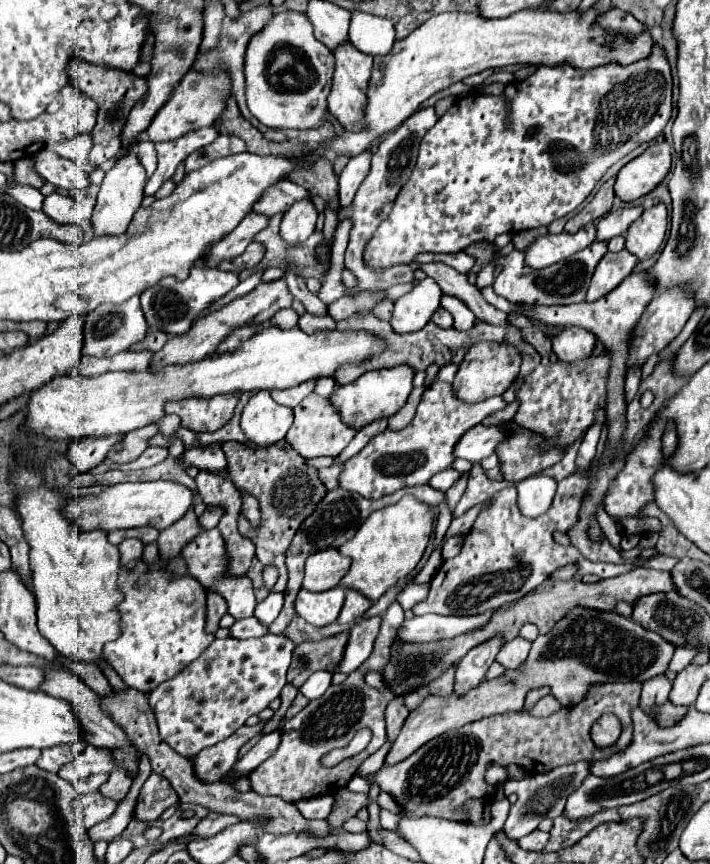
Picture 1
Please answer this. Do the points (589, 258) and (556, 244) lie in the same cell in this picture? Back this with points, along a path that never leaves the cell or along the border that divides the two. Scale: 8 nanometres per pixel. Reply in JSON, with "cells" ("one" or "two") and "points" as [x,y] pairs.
{"cells":"two","points":[[524,251],[524,265],[532,269],[541,269],[570,258],[573,254],[584,250],[596,241]]}

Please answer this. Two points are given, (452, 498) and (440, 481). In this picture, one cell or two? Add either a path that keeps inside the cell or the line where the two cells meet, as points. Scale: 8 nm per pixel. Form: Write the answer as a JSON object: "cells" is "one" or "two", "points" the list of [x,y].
{"cells":"two","points":[[446,493],[451,489],[451,486],[453,486],[455,482],[457,482],[457,480],[460,480],[460,477],[463,474]]}

